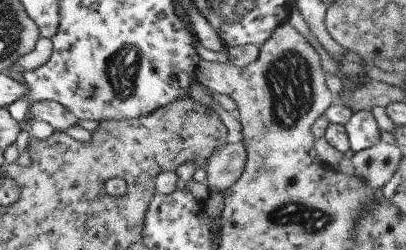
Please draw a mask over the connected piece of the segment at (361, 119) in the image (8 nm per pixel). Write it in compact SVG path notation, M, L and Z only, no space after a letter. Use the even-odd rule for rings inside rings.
M370 111L352 112L344 128L348 137L349 149L354 153L380 141L379 129Z

